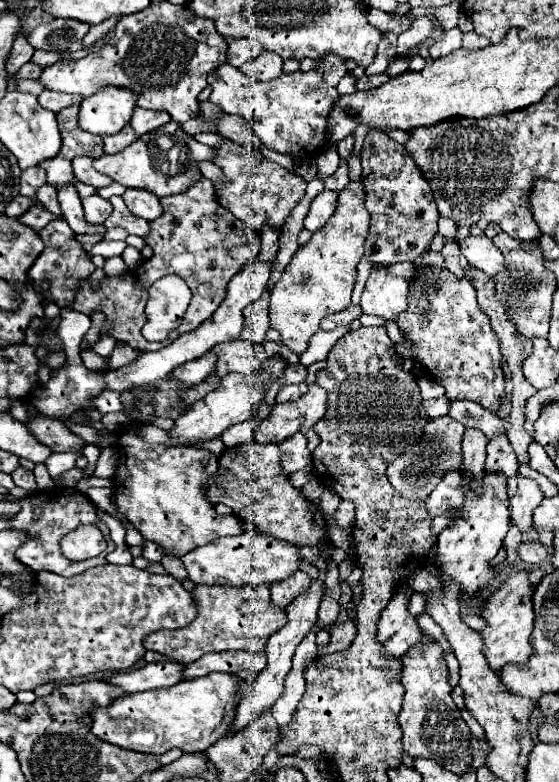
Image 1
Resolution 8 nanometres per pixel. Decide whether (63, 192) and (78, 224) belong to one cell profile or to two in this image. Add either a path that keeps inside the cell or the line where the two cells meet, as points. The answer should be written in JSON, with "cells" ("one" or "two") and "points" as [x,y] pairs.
{"cells":"one","points":[[73,221]]}

